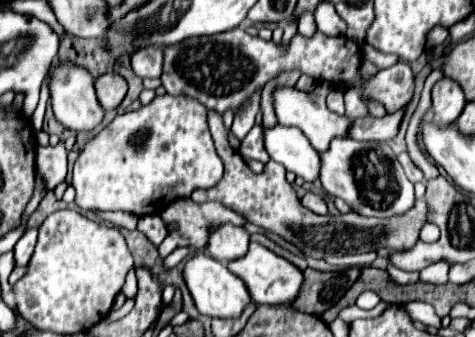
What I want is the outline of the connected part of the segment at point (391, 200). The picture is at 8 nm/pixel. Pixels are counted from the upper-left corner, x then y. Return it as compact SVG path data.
M350 138L344 140L332 140L332 148L328 152L322 152L322 160L324 160L324 168L320 172L320 182L324 186L324 190L334 196L334 198L342 198L354 212L362 214L362 216L374 216L374 218L392 218L396 214L406 214L412 206L414 206L414 184L404 176L402 166L398 166L394 162L392 170L394 176L386 182L386 190L378 188L378 178L366 174L366 164L360 162L362 158L362 150L370 150L368 142L356 142Z

